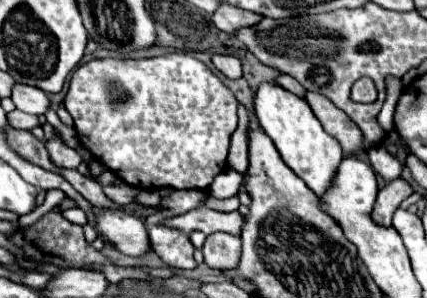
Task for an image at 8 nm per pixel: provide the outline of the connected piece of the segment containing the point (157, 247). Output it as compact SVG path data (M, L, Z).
M157 223L149 229L153 251L171 267L177 269L193 269L195 267L195 247L189 241L189 235L181 229L167 227L163 223Z

